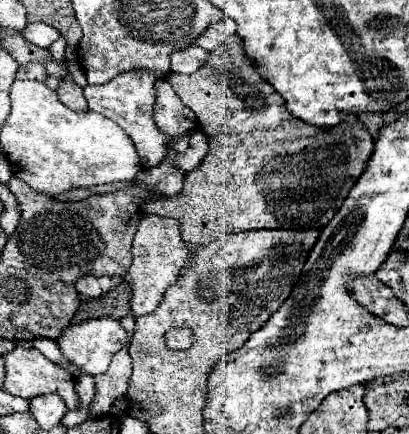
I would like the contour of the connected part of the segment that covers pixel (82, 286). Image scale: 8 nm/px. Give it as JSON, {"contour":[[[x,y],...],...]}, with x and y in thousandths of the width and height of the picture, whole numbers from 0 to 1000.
{"contour":[[[215,634],[215,638],[200,638],[196,647],[186,647],[186,666],[200,684],[215,684],[215,689],[240,689],[249,680],[249,671],[240,661],[240,643],[230,634]]]}

